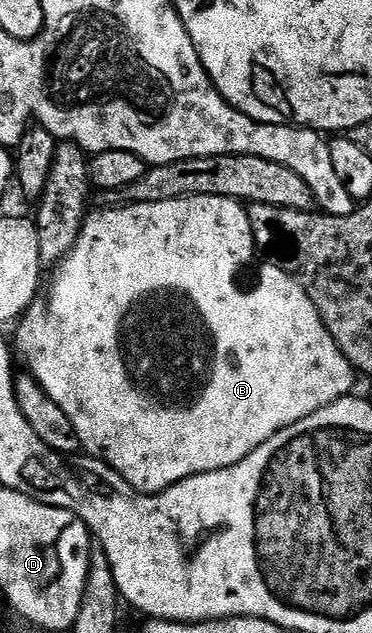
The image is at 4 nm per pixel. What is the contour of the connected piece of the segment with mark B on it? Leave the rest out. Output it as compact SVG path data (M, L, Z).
M191 196L190 198L163 200L162 202L138 202L136 204L126 205L124 209L125 211L118 218L113 218L113 214L109 210L101 210L98 214L90 213L86 217L81 234L73 250L56 267L55 273L57 275L53 278L53 299L49 302L49 310L30 309L20 319L19 325L16 327L16 329L18 328L17 346L29 357L29 362L33 365L31 367L33 377L49 393L51 400L55 400L55 404L58 404L60 410L71 420L71 424L77 433L77 439L81 441L86 455L95 457L100 462L106 462L108 466L112 466L113 471L125 481L126 486L130 486L138 494L160 494L162 490L166 490L168 486L173 486L176 482L182 482L184 478L190 478L196 474L206 474L212 470L222 470L228 466L235 465L237 462L242 462L251 451L262 446L269 438L276 436L283 428L287 428L291 424L295 424L299 420L311 416L311 412L315 412L327 404L336 402L338 398L346 397L352 391L349 389L352 388L353 377L355 377L353 365L343 356L343 352L335 344L333 337L327 332L327 328L323 324L323 320L320 319L315 304L311 304L307 292L303 292L300 284L285 269L277 264L269 266L266 270L258 272L257 283L250 290L244 290L241 287L241 273L252 264L253 245L255 245L252 224L249 222L249 211L242 203L236 202L234 198L224 198L223 196Z

